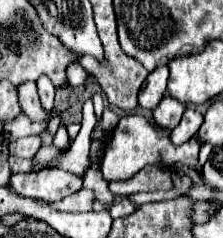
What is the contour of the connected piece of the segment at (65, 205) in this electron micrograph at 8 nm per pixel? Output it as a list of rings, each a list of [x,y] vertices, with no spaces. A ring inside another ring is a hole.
[[[80,189],[78,193],[72,193],[66,199],[62,199],[58,205],[52,205],[52,203],[48,203],[48,205],[58,209],[58,211],[90,211],[92,209],[92,201],[94,201],[92,191]]]

